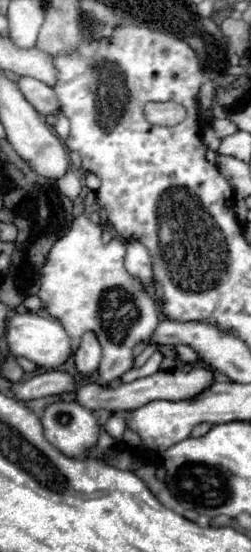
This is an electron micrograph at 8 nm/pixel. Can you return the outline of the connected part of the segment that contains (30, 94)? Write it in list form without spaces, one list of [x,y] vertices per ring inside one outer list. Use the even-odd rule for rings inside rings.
[[[19,77],[19,89],[21,93],[25,95],[25,99],[41,113],[41,115],[53,115],[57,109],[59,109],[59,103],[57,103],[57,95],[55,91],[37,81],[37,79],[29,79],[29,77]]]

